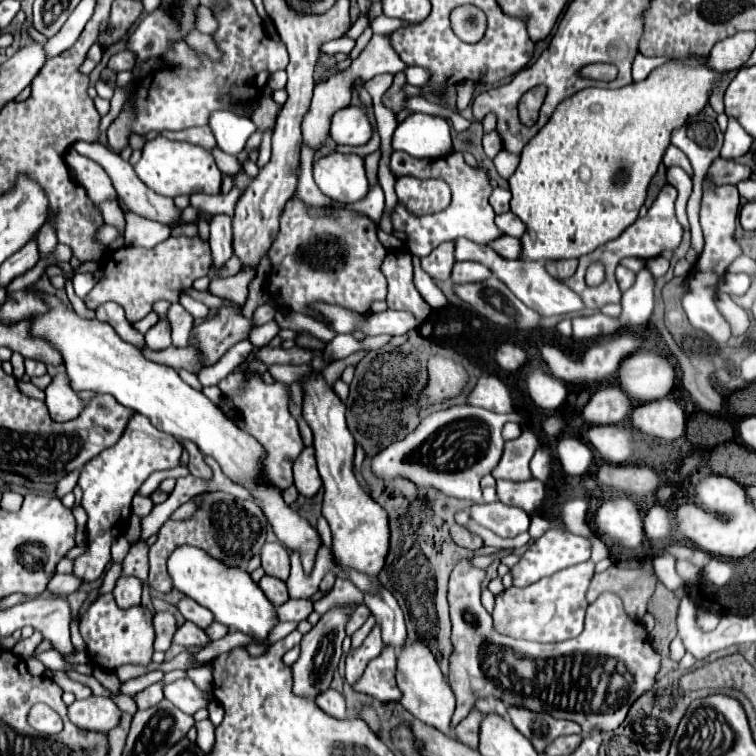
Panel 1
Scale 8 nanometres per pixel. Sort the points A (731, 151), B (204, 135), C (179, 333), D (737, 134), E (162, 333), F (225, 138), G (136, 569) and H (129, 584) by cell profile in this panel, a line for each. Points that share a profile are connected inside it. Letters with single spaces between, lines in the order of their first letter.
A D
B
C
E
F
G
H

